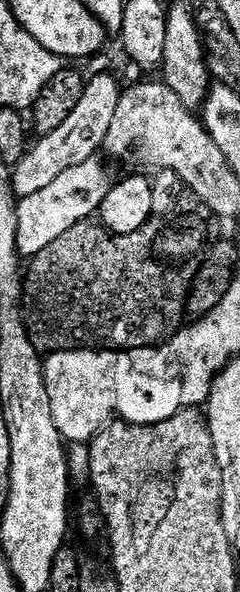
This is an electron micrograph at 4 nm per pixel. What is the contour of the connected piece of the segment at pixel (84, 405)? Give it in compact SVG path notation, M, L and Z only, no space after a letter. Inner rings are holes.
M89 350L79 352L50 352L44 357L45 385L47 386L47 398L51 400L51 418L55 418L55 426L60 430L62 437L69 442L89 442L93 437L106 427L107 422L114 419L113 411L117 411L118 417L134 424L146 423L147 404L137 392L132 392L135 376L133 373L134 361L128 360L128 355L118 354L113 350L105 350L100 353L101 361L93 364L94 353Z

